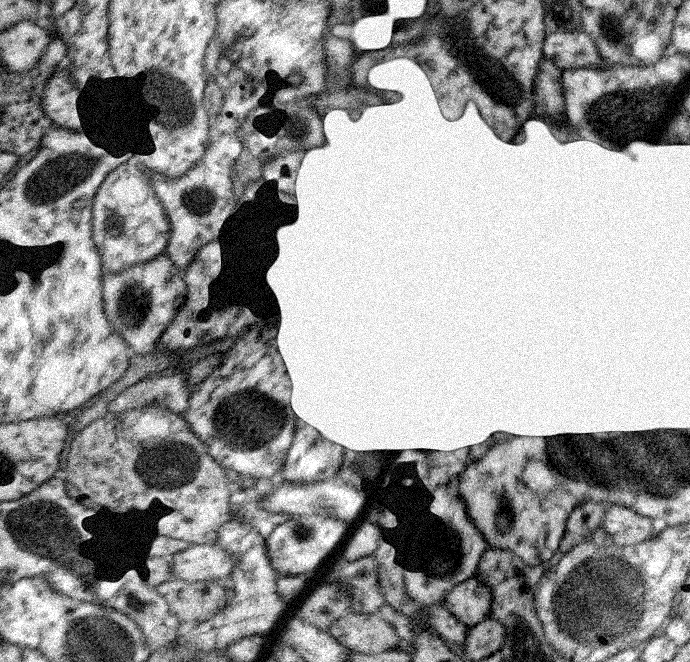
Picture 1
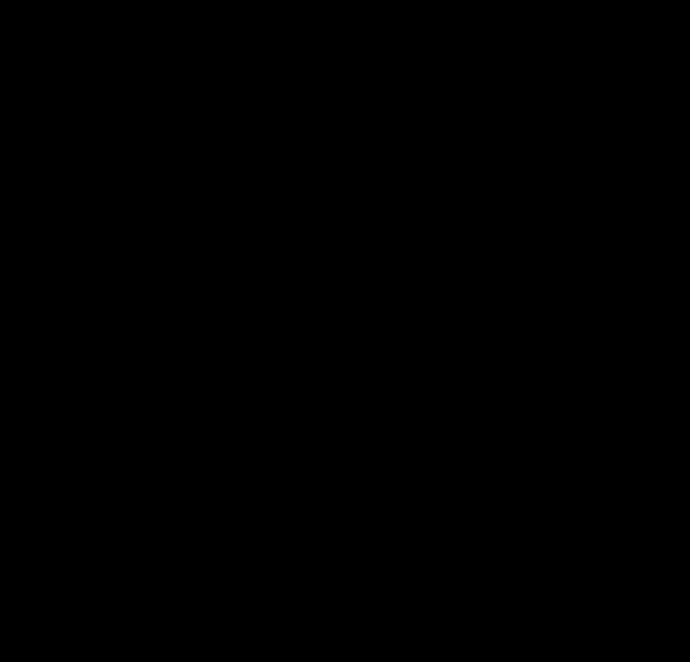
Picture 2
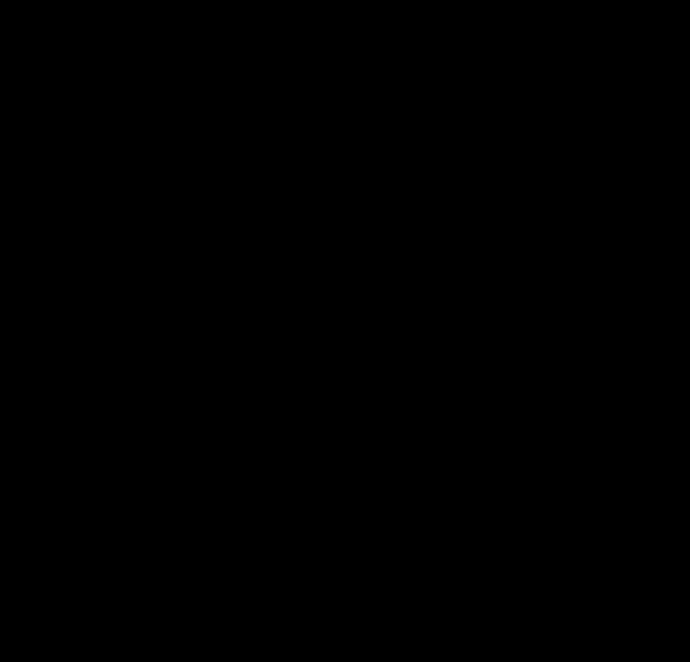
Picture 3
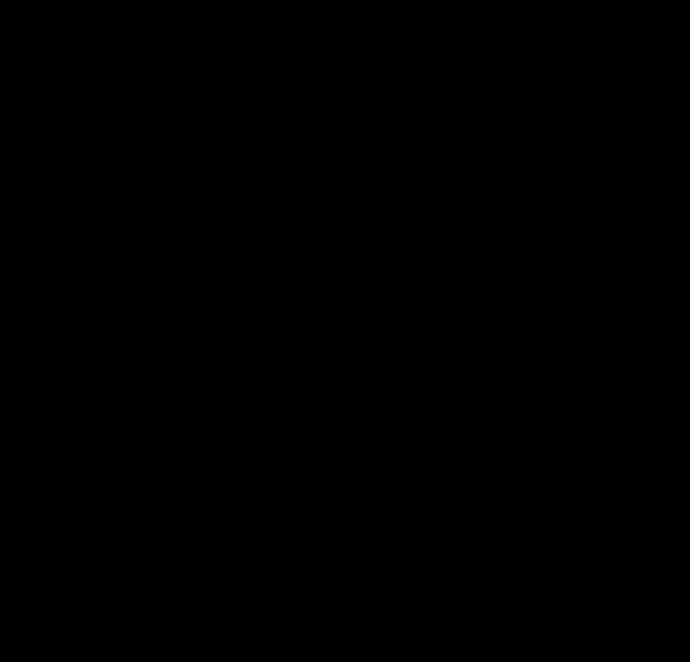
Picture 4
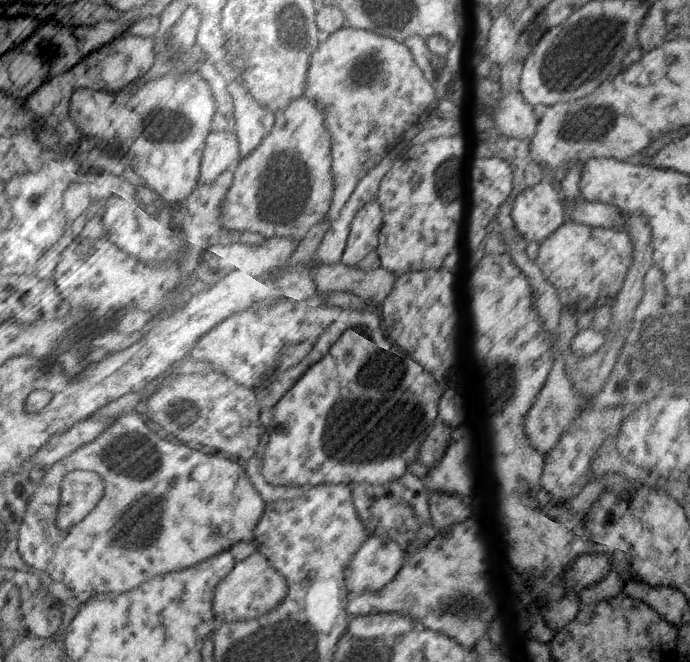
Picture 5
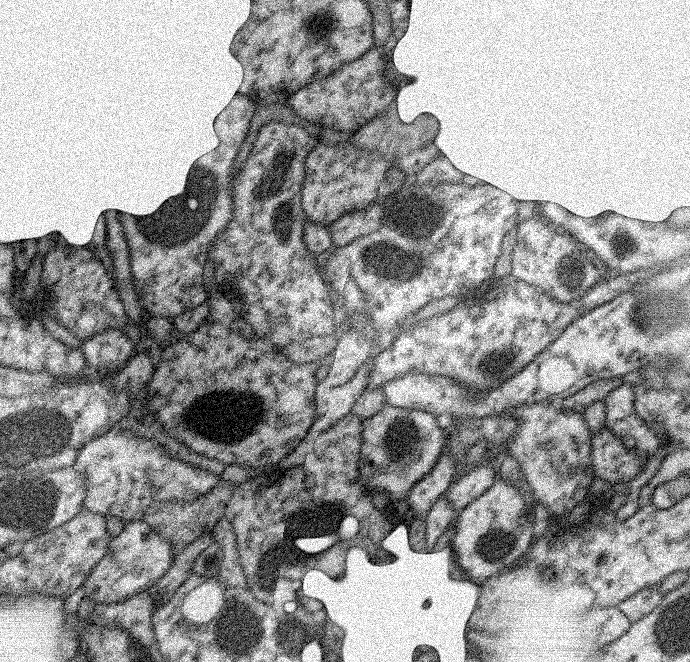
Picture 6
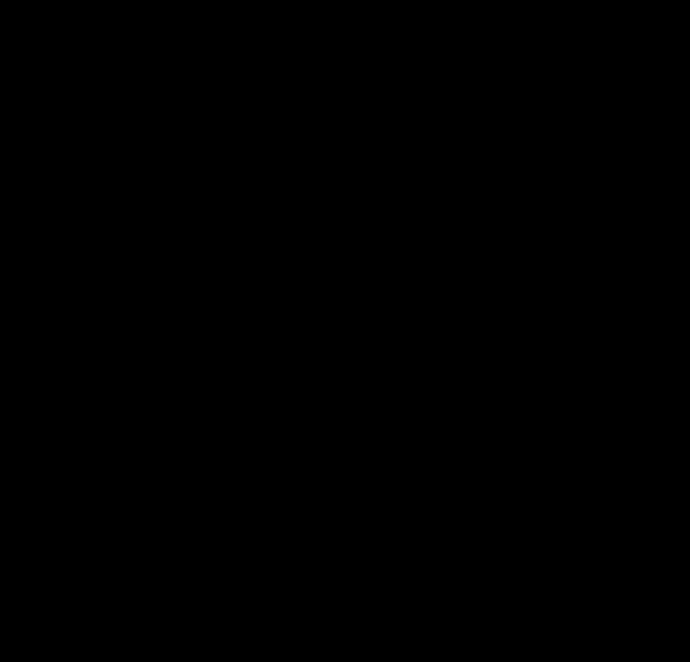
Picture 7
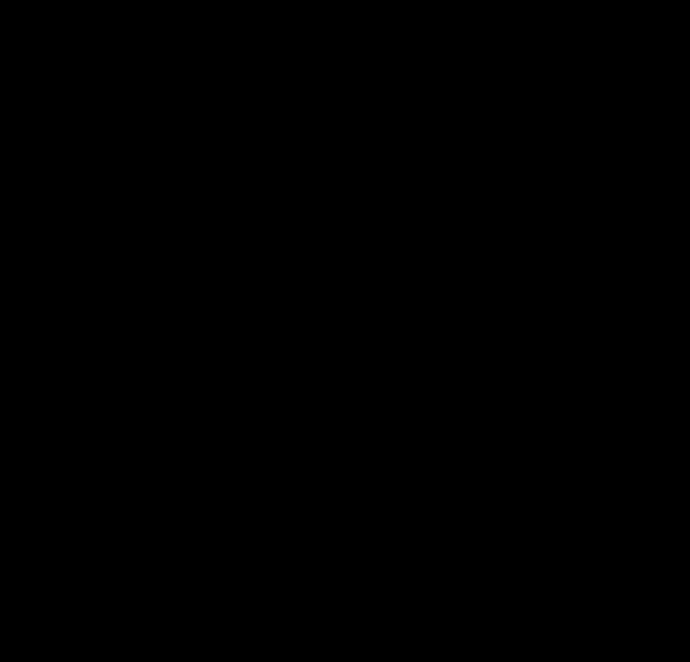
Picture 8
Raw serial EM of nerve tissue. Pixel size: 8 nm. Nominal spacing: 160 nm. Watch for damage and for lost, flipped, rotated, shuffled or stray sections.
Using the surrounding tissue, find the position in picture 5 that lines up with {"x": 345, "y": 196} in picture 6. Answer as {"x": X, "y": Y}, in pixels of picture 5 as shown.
{"x": 445, "y": 467}

